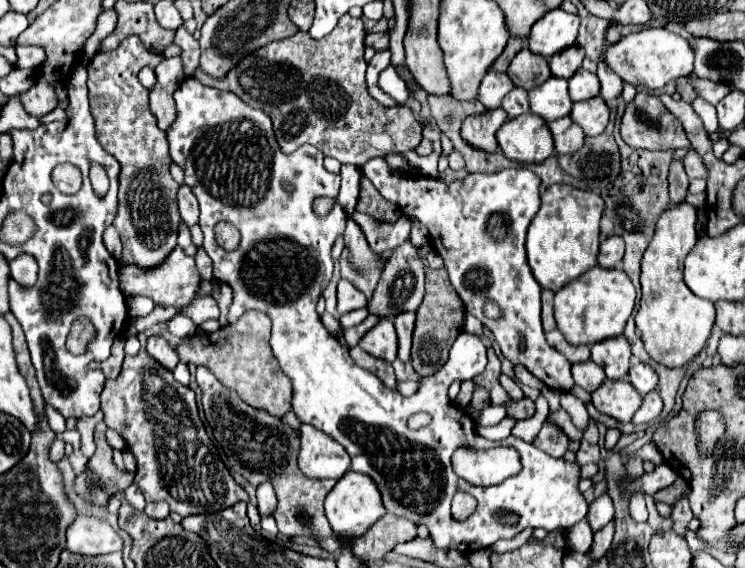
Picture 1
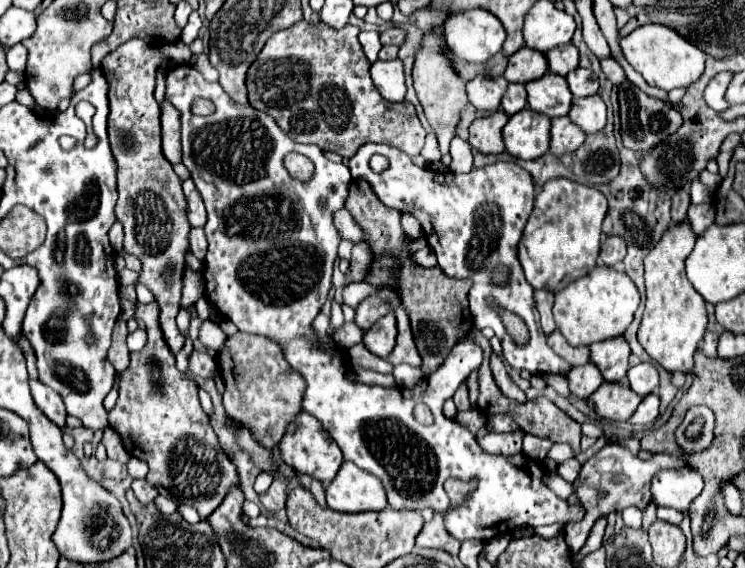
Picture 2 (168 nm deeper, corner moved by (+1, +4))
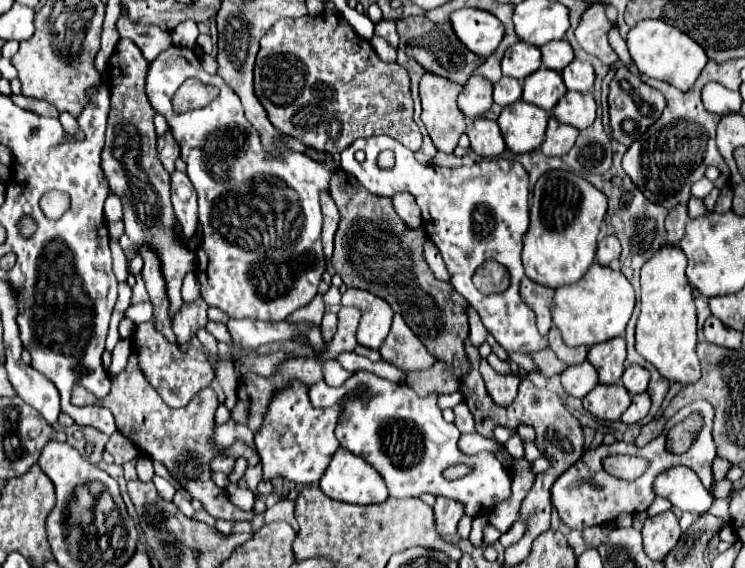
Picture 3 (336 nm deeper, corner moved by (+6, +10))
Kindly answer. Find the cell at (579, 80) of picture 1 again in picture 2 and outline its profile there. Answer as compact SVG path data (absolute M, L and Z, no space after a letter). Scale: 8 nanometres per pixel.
M577 68L577 70L569 72L565 78L567 78L569 90L573 92L575 98L593 96L593 94L597 94L597 90L599 90L599 80L597 80L597 76L595 76L591 70L587 70L587 68Z

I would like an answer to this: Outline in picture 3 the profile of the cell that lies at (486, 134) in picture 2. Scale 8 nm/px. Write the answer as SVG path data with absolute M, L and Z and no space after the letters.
M476 118L474 124L472 124L472 128L466 134L470 138L470 148L478 156L484 156L484 158L498 156L506 148L504 138L500 134L500 128L498 128L498 124L494 120Z

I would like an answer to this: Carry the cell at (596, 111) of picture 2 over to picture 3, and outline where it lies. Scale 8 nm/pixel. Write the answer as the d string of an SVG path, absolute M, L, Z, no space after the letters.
M568 92L552 112L560 122L578 130L588 128L596 120L596 100L592 92Z

